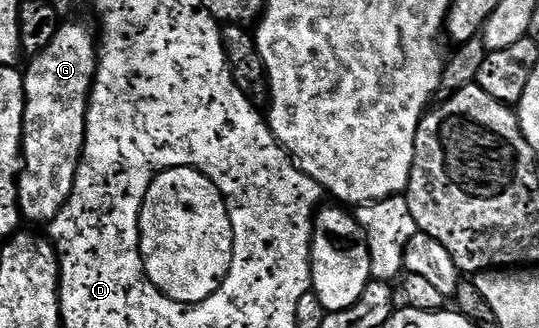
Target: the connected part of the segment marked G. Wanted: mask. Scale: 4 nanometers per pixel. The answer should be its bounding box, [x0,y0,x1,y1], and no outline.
[19,23,99,225]

